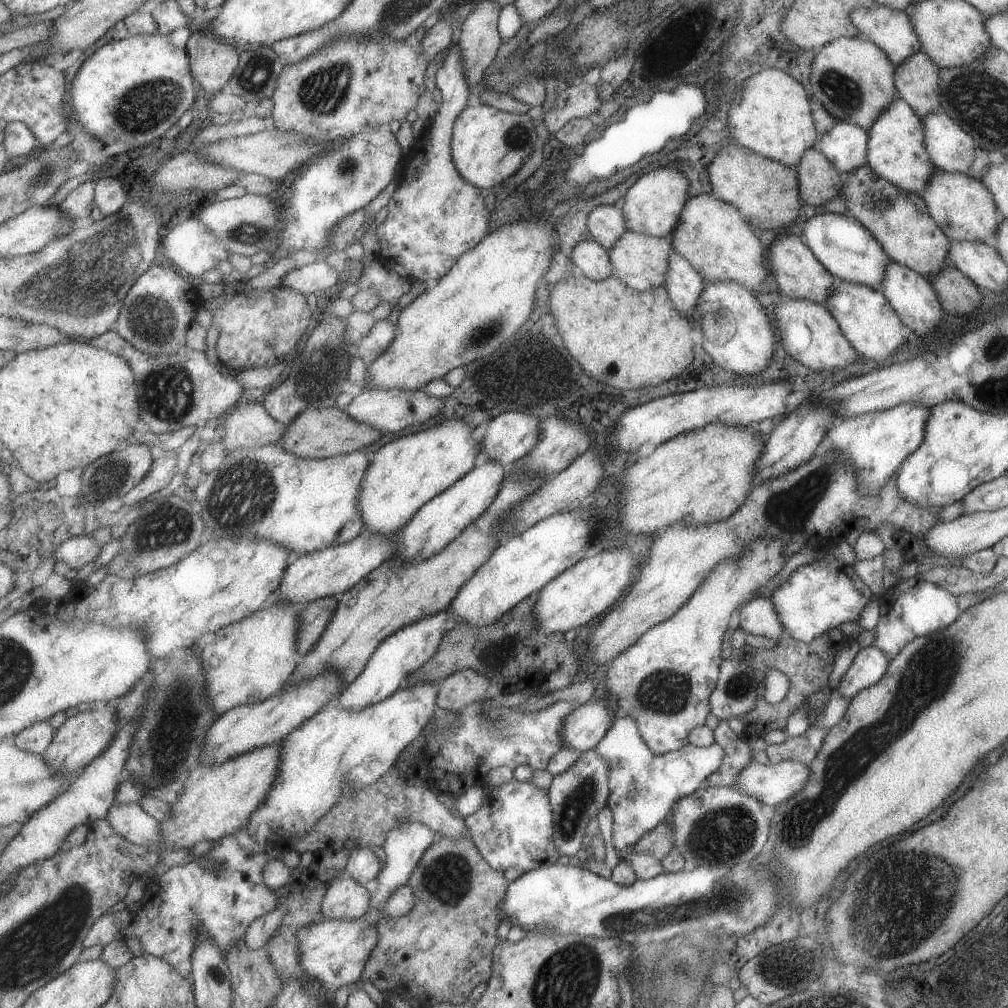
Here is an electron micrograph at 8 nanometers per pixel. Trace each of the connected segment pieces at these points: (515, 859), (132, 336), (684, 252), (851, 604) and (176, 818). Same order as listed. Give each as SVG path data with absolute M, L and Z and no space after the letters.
M514 779L501 786L489 787L489 790L492 794L488 800L477 813L465 819L473 841L489 864L505 871L519 867L524 872L531 872L545 864L560 862L563 856L555 844L555 808L550 792L537 788L531 781L521 783Z
M154 263L125 298L116 330L130 344L153 356L177 352L187 344L187 330L191 328L197 310L204 305L201 294L195 288L196 283L189 282L176 266L167 268Z
M700 194L688 198L683 205L679 220L668 237L672 250L679 253L703 278L712 283L734 282L753 294L761 292L767 268L767 246L757 238L756 230L745 220L738 210L729 203L713 198L710 194Z
M826 557L793 570L768 598L779 614L783 629L794 640L807 644L829 630L838 629L840 624L857 622L860 612L874 597L869 586L853 572L852 566Z
M283 741L263 748L255 748L252 752L235 756L232 760L221 764L200 763L185 781L185 796L179 798L179 802L173 805L173 816L161 822L161 832L165 836L165 844L171 848L193 848L199 842L213 842L233 836L241 828L249 828L249 820L256 815L259 808L267 804L268 794L277 784L277 776L281 772L281 760L284 753L281 752Z

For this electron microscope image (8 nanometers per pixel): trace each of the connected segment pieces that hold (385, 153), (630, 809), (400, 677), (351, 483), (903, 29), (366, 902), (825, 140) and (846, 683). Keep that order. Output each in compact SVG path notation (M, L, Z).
M366 129L364 132L361 132L352 138L340 141L340 143L335 145L332 150L329 150L320 158L314 159L310 164L307 164L307 166L304 166L300 170L293 173L291 176L290 185L291 188L295 188L295 192L297 192L297 194L293 194L293 198L289 200L289 206L288 203L287 205L283 206L282 219L285 224L283 224L283 232L281 232L281 253L302 250L317 250L317 252L319 252L319 250L323 250L323 248L330 248L327 245L327 242L329 242L331 230L333 230L335 226L339 225L345 216L349 216L353 212L357 212L358 210L365 208L369 202L373 202L373 200L375 200L375 198L377 198L377 196L379 196L379 194L381 194L381 192L383 192L383 190L385 190L385 188L387 188L387 186L389 186L393 180L395 181L395 176L397 176L397 168L399 168L399 164L401 164L401 158L403 158L403 150L401 150L401 144L397 142L397 136L395 136L393 132L383 132L381 130L378 131L377 129Z
M629 716L614 718L607 734L596 744L594 750L607 762L609 796L606 808L613 814L611 843L615 853L621 854L633 853L641 836L663 822L677 800L702 788L707 776L711 776L711 772L715 772L721 765L725 754L716 745L695 747L688 743L679 751L655 755L649 751L644 738L640 736L637 722Z
M448 609L401 628L401 631L395 632L377 648L365 671L337 699L338 704L355 712L355 710L387 700L403 687L403 683L410 675L424 667L433 659L433 656L438 654L447 632L456 628L457 625Z
M279 443L235 448L226 453L218 468L200 479L192 497L199 502L202 509L200 516L213 530L214 537L231 536L233 522L235 536L253 536L257 540L269 538L275 544L285 544L285 548L289 548L298 557L325 546L346 544L366 530L360 502L365 474L371 466L372 462L369 462L363 450L323 459L307 459L287 452Z
M888 6L859 7L850 12L849 18L860 34L866 36L869 42L876 44L895 67L917 51L921 50L921 43L914 33L909 17L905 11L898 11Z
M347 871L329 888L323 904L325 919L358 920L371 910L372 894Z
M837 120L816 141L819 152L842 174L866 164L867 139L860 126Z
M859 648L849 669L843 674L842 680L839 680L837 692L847 700L853 699L857 692L876 684L885 674L888 664L885 652L881 652L879 648Z

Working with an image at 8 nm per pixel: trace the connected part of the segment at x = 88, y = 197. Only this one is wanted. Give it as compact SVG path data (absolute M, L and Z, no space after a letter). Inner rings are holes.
M97 179L88 180L73 190L68 197L58 206L69 218L75 218L78 223L89 221L91 210L96 206L95 196Z

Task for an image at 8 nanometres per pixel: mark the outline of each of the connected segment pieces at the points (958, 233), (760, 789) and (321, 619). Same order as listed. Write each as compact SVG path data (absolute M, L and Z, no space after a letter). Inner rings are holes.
M935 168L921 199L931 219L947 239L983 242L986 246L994 247L995 228L1001 220L997 218L996 206L989 190L979 180Z
M785 760L764 766L749 761L739 772L735 787L770 809L801 792L807 776L809 766L805 764Z
M331 596L311 602L302 607L301 634L299 640L300 657L303 657L319 644L323 632L327 630L331 618L337 614L340 596Z

